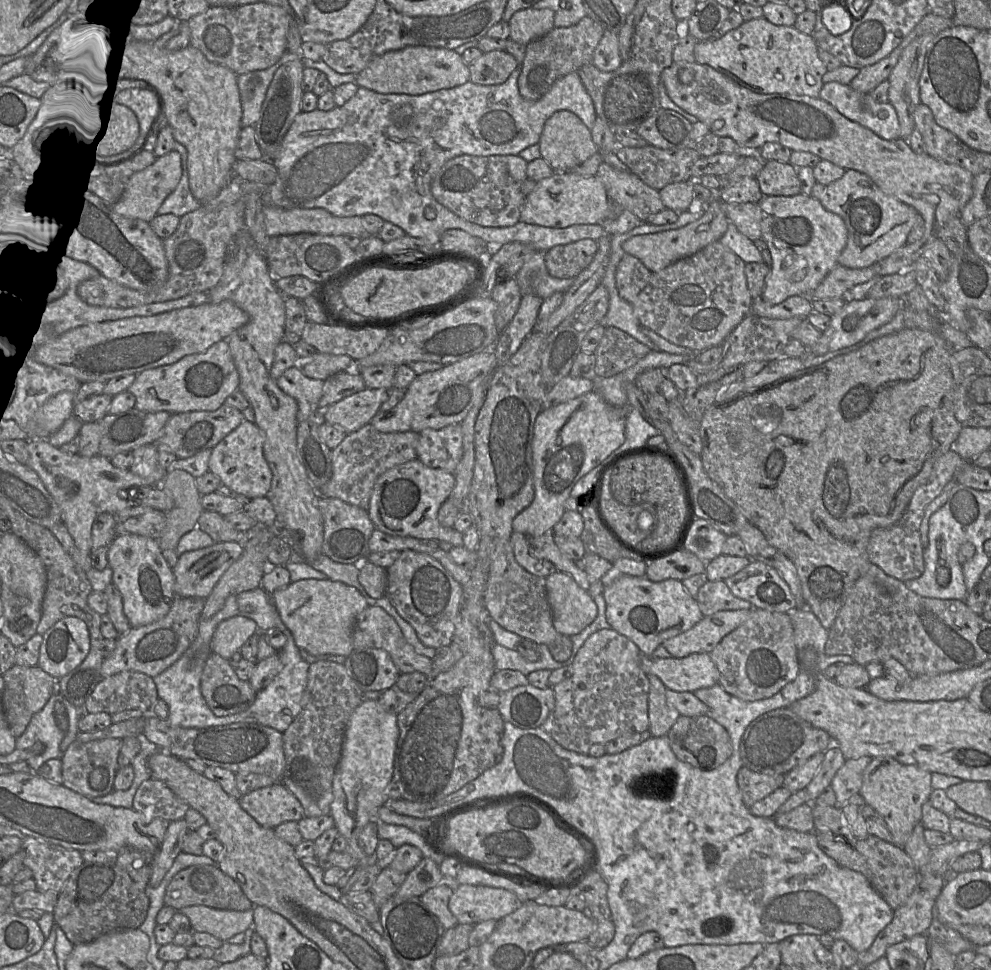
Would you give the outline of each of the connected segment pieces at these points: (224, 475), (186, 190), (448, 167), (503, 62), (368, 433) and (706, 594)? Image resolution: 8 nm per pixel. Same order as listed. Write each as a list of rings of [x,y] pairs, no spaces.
[[[244,420],[224,437],[213,449],[209,459],[209,471],[233,491],[250,500],[267,496],[271,487],[272,472],[263,453],[264,437],[260,428]]]
[[[175,141],[173,150],[180,154],[182,176],[175,190],[163,201],[157,214],[174,214],[180,218],[199,209],[202,204],[193,196],[189,187],[186,148]]]
[[[460,155],[448,160],[440,170],[435,174],[431,182],[431,193],[436,201],[441,205],[452,211],[454,214],[463,218],[464,220],[478,224],[484,227],[511,227],[520,221],[521,210],[525,203],[526,196],[521,192],[521,185],[527,179],[526,169],[528,162],[526,162],[519,155],[493,155],[493,156],[471,156]]]
[[[506,50],[483,53],[469,65],[470,82],[479,85],[499,85],[518,68],[517,60]]]
[[[370,423],[359,430],[348,433],[343,441],[332,449],[333,474],[327,484],[317,492],[320,497],[338,498],[346,503],[368,510],[376,479],[388,469],[417,458],[416,446],[419,433],[414,431],[383,433],[376,430]]]
[[[708,580],[699,589],[696,600],[704,616],[721,610],[755,608],[749,601],[734,596],[724,580]]]

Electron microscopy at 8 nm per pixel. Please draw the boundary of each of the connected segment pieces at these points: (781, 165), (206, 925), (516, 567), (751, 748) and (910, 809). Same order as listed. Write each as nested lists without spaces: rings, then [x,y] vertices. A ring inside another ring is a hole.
[[[764,161],[756,179],[764,196],[794,196],[801,193],[798,168],[790,162]]]
[[[194,905],[178,911],[189,919],[193,931],[209,933],[224,942],[251,927],[254,916],[253,908],[236,911]]]
[[[510,543],[504,544],[491,563],[484,606],[490,618],[505,630],[537,644],[545,644],[556,661],[564,662],[570,658],[573,644],[569,636],[559,633],[553,625],[545,577],[533,575],[522,568],[515,560]]]
[[[780,707],[759,716],[750,723],[741,738],[740,757],[742,765],[754,772],[786,775],[813,755],[824,753],[832,745],[833,739],[828,732],[813,727],[789,707]]]
[[[875,757],[863,773],[860,794],[867,805],[877,811],[886,822],[892,835],[893,844],[904,848],[914,827],[921,823],[922,806],[929,801],[931,792],[931,774],[915,765],[906,765],[892,757]]]

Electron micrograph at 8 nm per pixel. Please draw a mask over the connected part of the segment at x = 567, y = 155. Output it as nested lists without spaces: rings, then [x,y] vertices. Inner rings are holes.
[[[571,111],[555,112],[544,124],[539,140],[541,158],[555,172],[570,172],[598,152],[591,131]]]

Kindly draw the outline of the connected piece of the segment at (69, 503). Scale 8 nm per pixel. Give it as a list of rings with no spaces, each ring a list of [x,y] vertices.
[[[47,439],[27,440],[27,451],[26,465],[37,473],[59,506],[61,522],[66,526],[75,545],[87,555],[91,552],[91,530],[95,518],[103,512],[117,514],[124,509],[134,507],[135,501],[121,498],[118,491],[147,486],[145,480],[132,473],[130,469],[115,467],[110,459],[99,454],[85,457],[78,453],[65,453],[59,447],[50,445]]]

